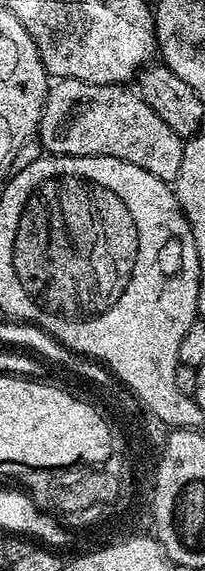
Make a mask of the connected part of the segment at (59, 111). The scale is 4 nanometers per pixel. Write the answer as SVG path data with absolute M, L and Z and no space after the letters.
M64 78L55 81L51 85L50 91L46 94L46 103L42 109L42 119L38 122L37 141L42 141L41 149L50 154L67 154L73 158L91 158L92 156L112 156L124 160L128 164L136 164L140 168L144 168L144 172L152 172L152 176L156 176L160 180L173 184L176 176L180 172L180 160L182 159L183 139L176 136L176 132L172 132L172 128L168 128L168 124L164 124L164 120L160 120L160 116L156 116L156 112L152 112L152 108L148 108L148 104L144 104L144 100L133 89L127 88L125 85L117 86L97 86L91 82L81 82L75 78Z

